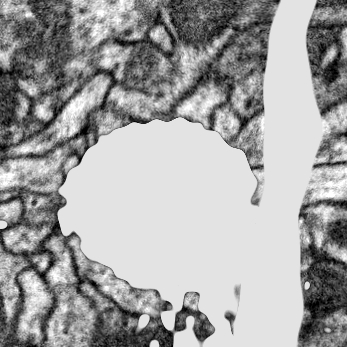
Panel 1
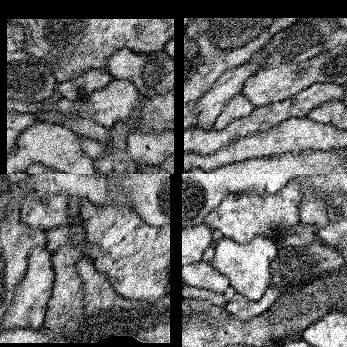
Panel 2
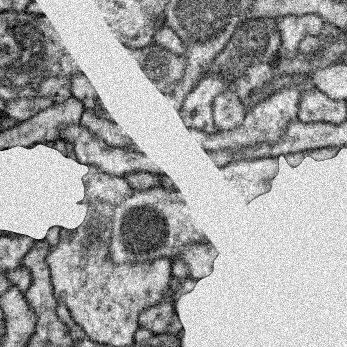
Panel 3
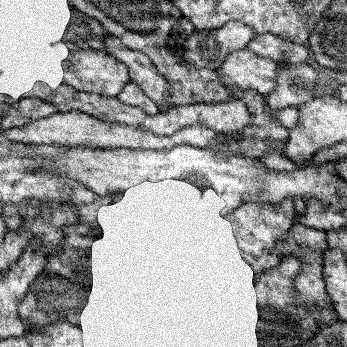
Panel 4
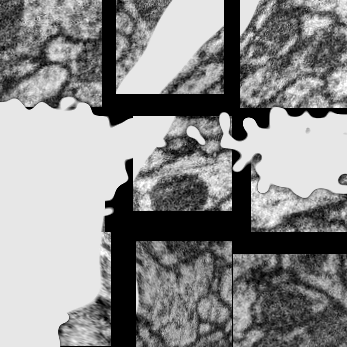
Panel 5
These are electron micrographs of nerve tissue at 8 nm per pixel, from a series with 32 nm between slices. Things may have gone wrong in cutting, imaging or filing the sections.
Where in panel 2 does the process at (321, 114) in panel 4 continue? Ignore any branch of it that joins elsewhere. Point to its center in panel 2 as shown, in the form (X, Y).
(60, 148)

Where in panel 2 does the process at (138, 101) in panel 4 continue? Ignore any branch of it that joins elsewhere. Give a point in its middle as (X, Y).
(237, 109)

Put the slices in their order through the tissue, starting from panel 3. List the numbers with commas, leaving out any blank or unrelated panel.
3, 1, 5, 2, 4

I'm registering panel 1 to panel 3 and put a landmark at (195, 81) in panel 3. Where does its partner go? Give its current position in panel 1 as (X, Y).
(188, 86)

